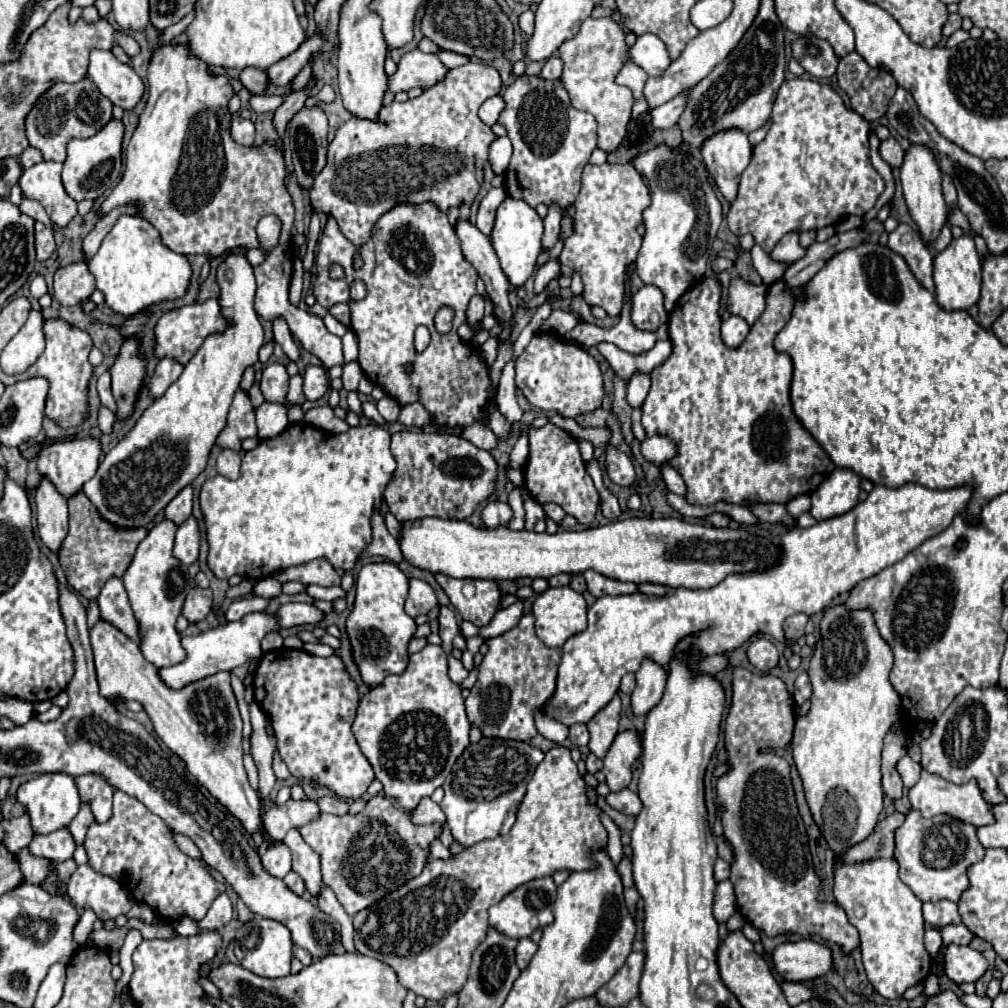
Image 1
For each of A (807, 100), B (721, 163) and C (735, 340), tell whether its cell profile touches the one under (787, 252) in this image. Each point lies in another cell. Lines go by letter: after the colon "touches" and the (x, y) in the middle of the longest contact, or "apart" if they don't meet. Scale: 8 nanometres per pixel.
A: touches (781, 238)
B: apart
C: apart

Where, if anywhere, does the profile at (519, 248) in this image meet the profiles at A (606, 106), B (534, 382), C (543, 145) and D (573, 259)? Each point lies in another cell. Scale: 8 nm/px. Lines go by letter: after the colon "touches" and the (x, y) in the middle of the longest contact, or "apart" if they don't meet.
A: apart
B: apart
C: touches (523, 201)
D: apart

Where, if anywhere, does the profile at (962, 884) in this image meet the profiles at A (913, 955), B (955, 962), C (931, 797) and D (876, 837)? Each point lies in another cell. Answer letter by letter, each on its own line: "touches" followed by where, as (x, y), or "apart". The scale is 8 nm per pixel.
A: touches (906, 883)
B: apart
C: touches (946, 814)
D: touches (894, 836)

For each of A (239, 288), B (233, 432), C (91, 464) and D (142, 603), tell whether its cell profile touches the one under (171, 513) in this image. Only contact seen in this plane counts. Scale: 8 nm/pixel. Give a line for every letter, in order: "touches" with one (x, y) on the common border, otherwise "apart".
A: touches (175, 496)
B: apart
C: apart
D: touches (171, 521)

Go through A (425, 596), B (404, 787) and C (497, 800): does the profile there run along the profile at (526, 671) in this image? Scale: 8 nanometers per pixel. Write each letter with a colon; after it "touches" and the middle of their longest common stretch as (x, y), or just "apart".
A: apart
B: touches (466, 713)
C: touches (504, 738)

